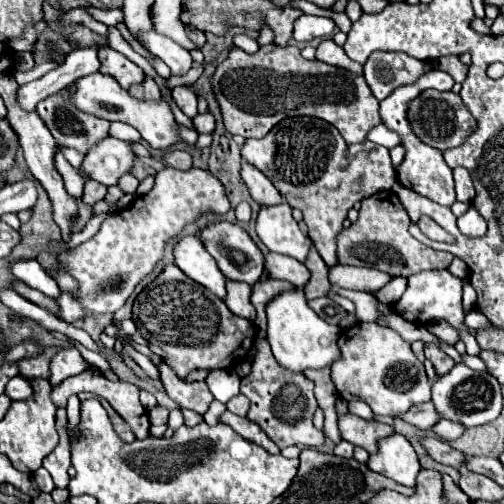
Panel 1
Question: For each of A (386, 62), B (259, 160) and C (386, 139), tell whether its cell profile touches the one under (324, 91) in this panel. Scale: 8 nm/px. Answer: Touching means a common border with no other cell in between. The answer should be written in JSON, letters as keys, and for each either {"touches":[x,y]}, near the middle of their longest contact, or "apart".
{"A":{"touches":[369,88]},"B":{"touches":[313,117]},"C":{"touches":[371,128]}}

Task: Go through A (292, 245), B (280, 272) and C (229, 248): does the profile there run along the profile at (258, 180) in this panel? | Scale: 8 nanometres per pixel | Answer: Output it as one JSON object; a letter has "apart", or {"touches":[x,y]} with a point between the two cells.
{"A":{"touches":[272,205]},"B":"apart","C":"apart"}

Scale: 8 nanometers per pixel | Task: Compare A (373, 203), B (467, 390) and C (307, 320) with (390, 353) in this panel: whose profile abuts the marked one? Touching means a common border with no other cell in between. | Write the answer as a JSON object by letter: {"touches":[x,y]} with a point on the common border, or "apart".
{"A":"apart","B":{"touches":[430,391]},"C":{"touches":[339,349]}}

